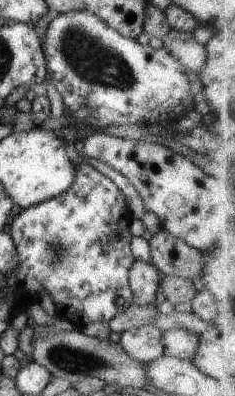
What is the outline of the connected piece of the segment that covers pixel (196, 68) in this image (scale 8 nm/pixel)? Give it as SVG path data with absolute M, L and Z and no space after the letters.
M165 37L160 42L165 46L191 74L202 75L208 62L208 51L205 45L194 41L181 41Z

